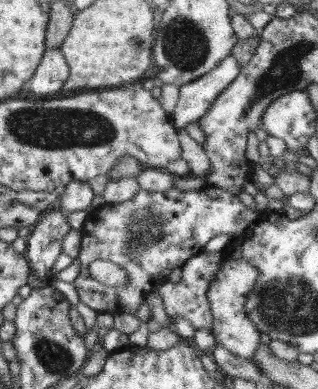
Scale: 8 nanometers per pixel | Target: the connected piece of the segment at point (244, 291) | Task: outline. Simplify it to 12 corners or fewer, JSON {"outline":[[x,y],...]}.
{"outline":[[225,259],[206,291],[212,333],[238,357],[257,352],[260,331],[246,315],[259,273]]}

